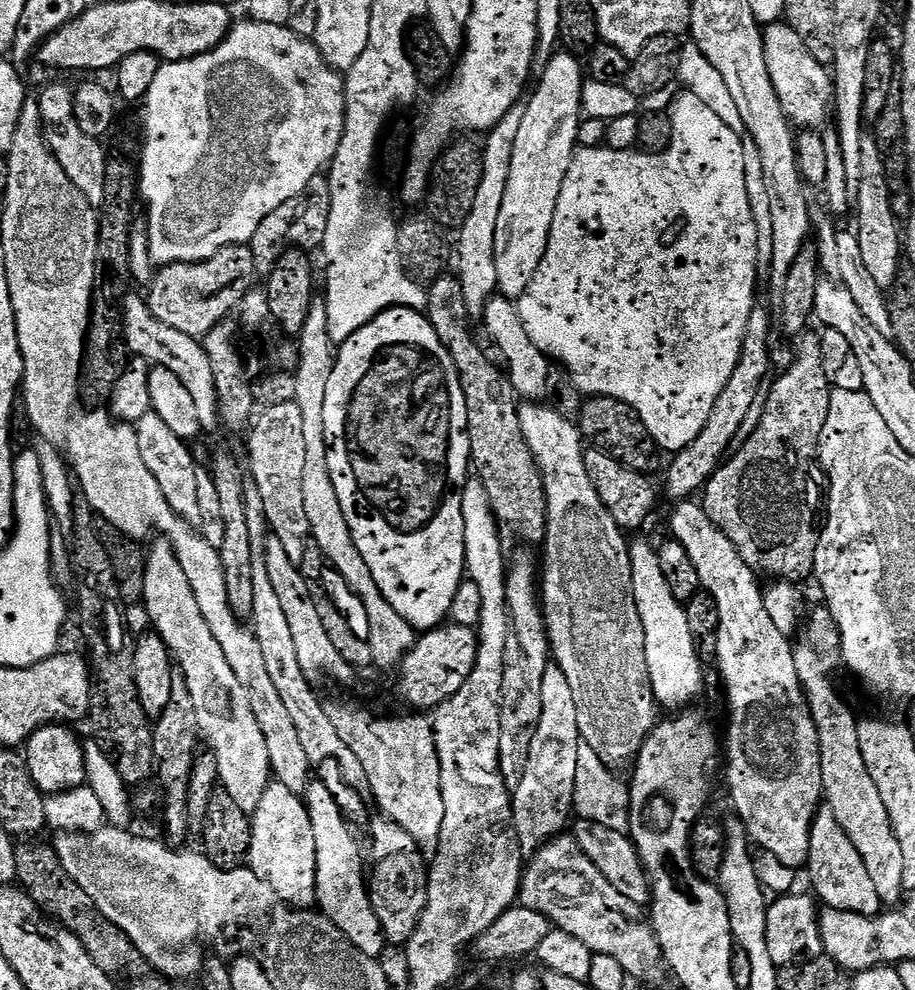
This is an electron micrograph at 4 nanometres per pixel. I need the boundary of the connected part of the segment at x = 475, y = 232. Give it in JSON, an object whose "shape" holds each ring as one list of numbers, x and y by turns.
{"shape":[[517,106,508,112,506,118,497,124,487,137,488,144,484,146,484,174,479,184,478,194,472,203,472,211,467,216,464,225,459,229,458,240,458,279,463,288,463,298,466,301,468,316,473,320,481,319,489,301,498,290,498,270,496,258,496,238,501,227,500,216,506,188,509,184,509,172,513,160,513,149,516,146,518,132,525,120,525,107]]}

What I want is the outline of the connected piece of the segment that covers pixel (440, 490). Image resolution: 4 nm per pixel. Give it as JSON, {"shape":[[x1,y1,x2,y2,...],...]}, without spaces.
{"shape":[[387,308,369,324,362,326,362,330,358,330,349,340,339,345,336,365,326,388,324,435,328,473,334,482,338,500,342,502,352,537,360,553,366,558,366,564,370,566,370,572,374,574,374,580,378,582,378,588,382,590,386,602,390,602,390,606,394,606,394,610,398,610,398,614,402,614,402,618,406,618,406,622,410,622,417,630,435,630,441,627,449,619,457,603,462,591,460,583,466,580,466,522,462,512,462,500,464,487,470,479,472,443,468,433,468,399,464,397,460,372,456,369,450,350,446,350,442,338,438,336,423,311,414,308]]}

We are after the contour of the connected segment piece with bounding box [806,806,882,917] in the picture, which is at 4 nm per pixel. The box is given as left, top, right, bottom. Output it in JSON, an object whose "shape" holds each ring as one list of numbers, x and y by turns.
{"shape":[[829,806,821,807,812,823,806,872,812,875,812,884,817,892,815,895,821,901,824,899,823,903,827,907,871,917,881,915,882,905,878,889,870,878,870,870,866,870,866,862,862,860,862,854,854,846,842,822,838,822,836,811]]}

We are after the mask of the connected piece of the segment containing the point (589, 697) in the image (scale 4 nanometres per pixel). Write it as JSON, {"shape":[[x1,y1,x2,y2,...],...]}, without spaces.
{"shape":[[528,402,521,407,520,425,530,450,536,458,536,464,544,474,544,492,548,495,548,526,546,529,546,545,548,544,548,557,542,560,542,607,544,620,548,623,548,638,550,652,555,663,566,674,566,682,570,682,570,690,574,690,574,702,578,706,578,726,583,743,593,748,603,758,605,764,613,769,620,770,623,764,631,765,643,750,648,735,654,731,658,723,658,705,656,695,650,682,650,670,646,662,646,630,642,630,642,618,638,614,638,606,634,602,634,590,632,589,632,558,630,555,630,540,625,529,616,523,610,514,608,507,602,502,594,482,586,468,584,453,586,440,579,427,569,417,564,416,555,407,539,408,536,402]]}

